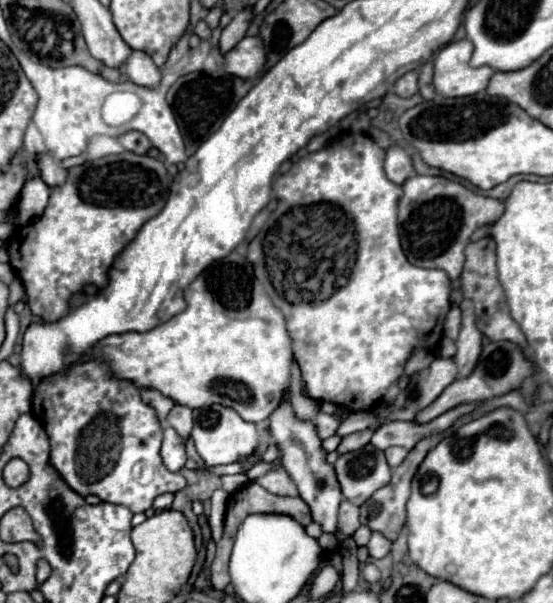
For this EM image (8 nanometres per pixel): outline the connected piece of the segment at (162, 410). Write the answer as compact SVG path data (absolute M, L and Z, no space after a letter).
M141 390L141 398L143 398L145 404L149 404L149 406L157 412L159 422L163 422L163 420L167 418L169 410L175 406L173 400L165 398L165 396L163 396L161 392L157 392L157 390Z

